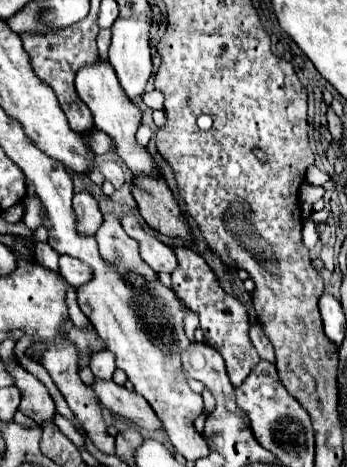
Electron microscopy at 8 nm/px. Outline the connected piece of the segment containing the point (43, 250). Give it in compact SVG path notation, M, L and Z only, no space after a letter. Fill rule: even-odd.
M47 242L35 246L35 262L41 268L45 268L49 272L55 272L59 276L59 254Z

